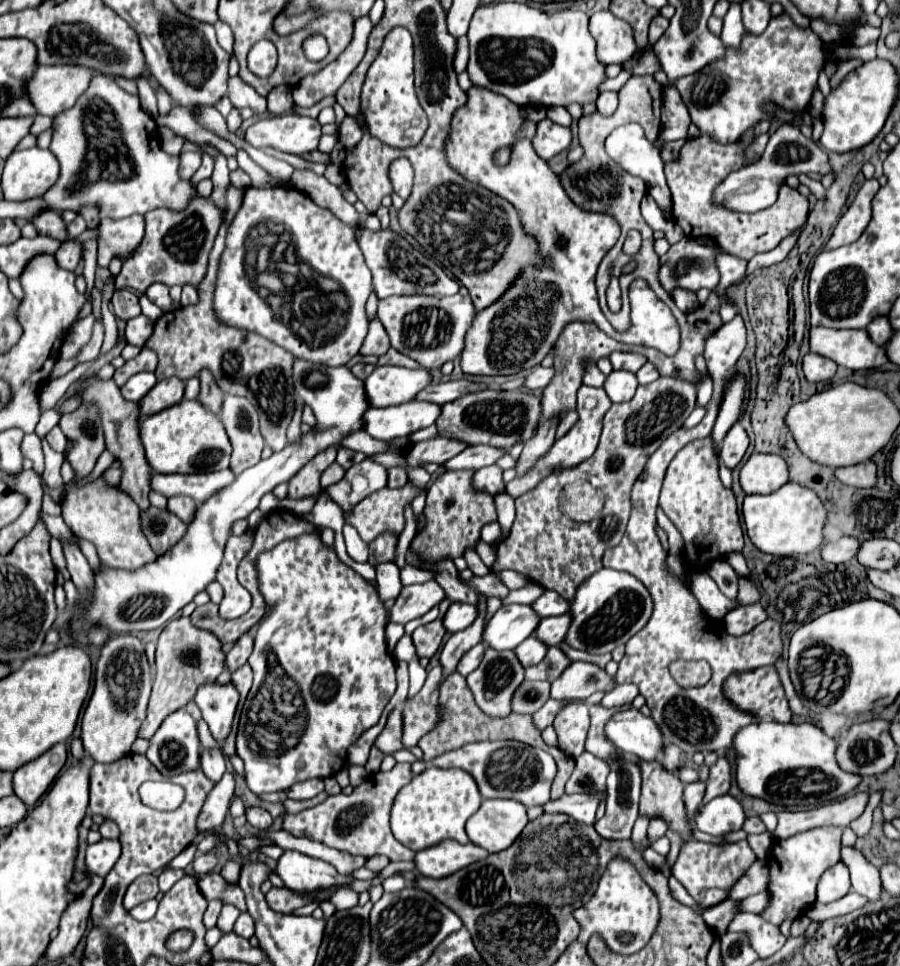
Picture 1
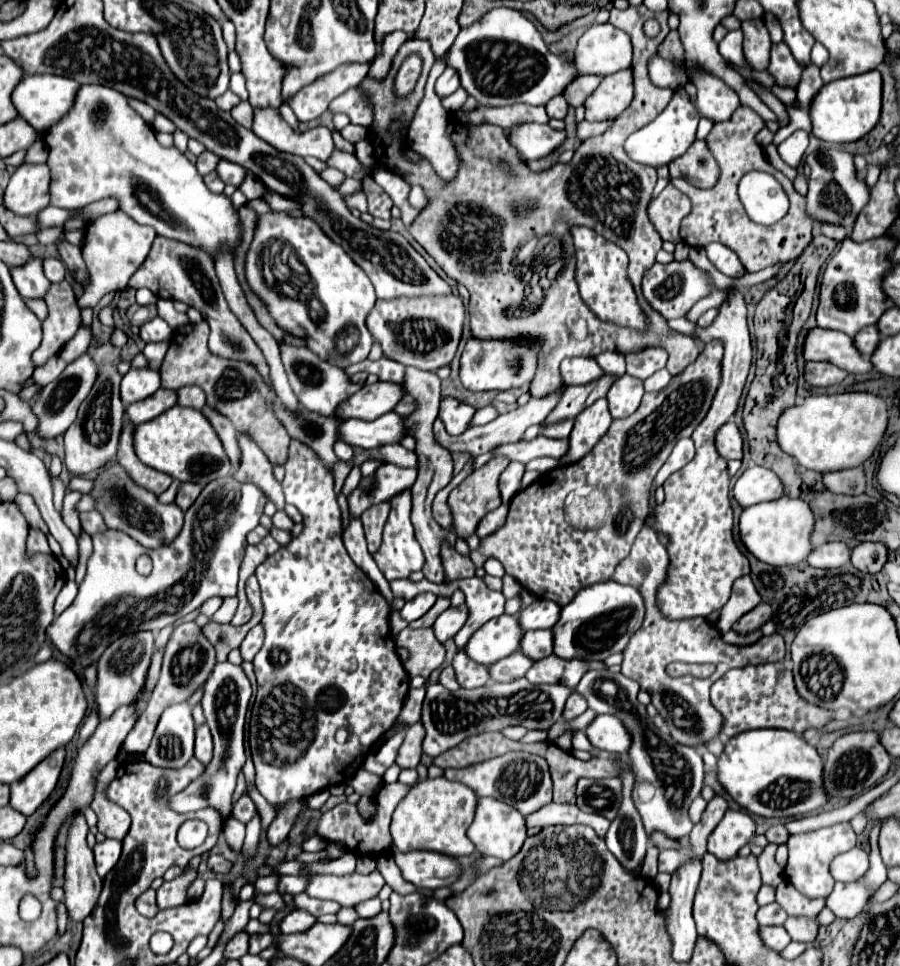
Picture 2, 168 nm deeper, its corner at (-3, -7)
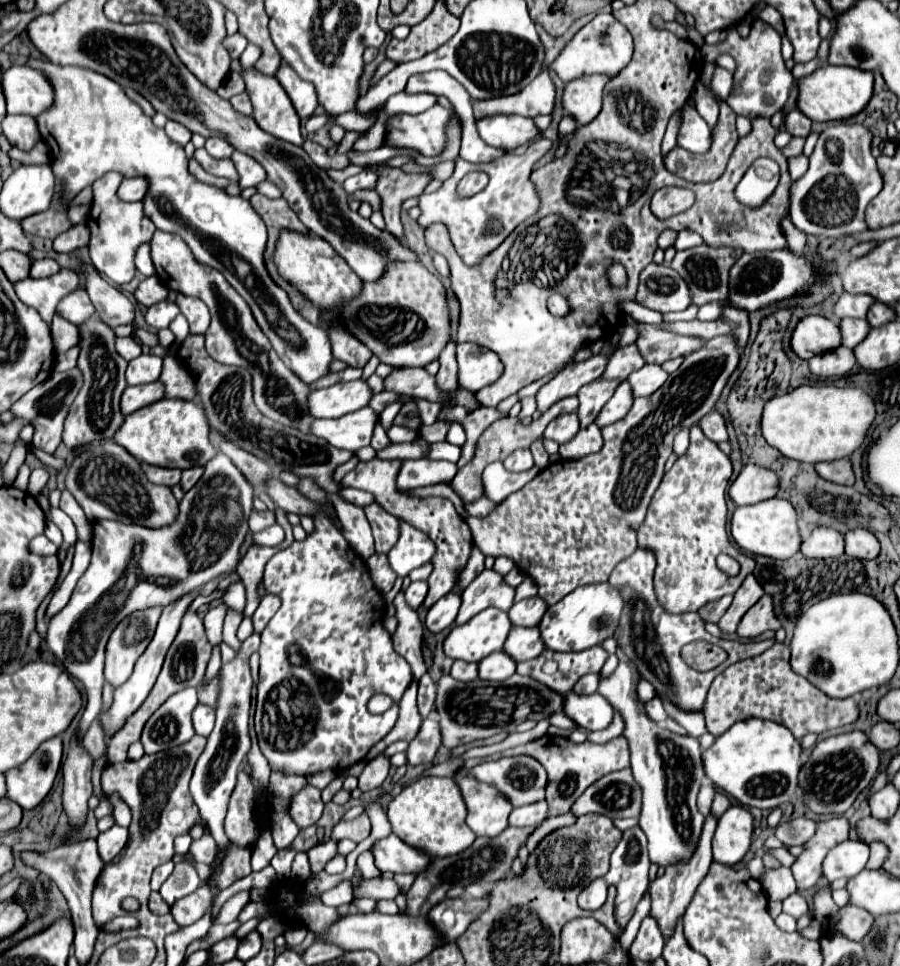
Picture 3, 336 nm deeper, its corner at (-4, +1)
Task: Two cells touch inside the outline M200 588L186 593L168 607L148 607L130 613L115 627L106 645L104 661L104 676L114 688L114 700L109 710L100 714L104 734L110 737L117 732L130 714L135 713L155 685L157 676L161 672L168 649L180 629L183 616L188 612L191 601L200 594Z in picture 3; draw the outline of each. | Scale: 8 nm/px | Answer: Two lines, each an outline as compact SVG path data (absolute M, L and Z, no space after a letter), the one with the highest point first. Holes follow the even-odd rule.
M200 588L190 591L190 593L186 593L183 597L177 598L177 601L173 601L168 607L163 608L156 631L147 649L145 649L145 652L137 659L135 668L133 672L131 672L129 679L125 680L125 683L120 687L114 688L114 700L112 701L113 703L110 709L107 711L102 710L100 714L104 734L106 734L107 737L114 735L122 726L122 722L125 722L126 718L130 717L130 714L135 713L135 711L141 707L142 703L145 702L146 697L149 696L151 688L155 685L157 676L159 672L161 672L166 653L168 653L168 649L171 648L173 640L175 640L175 636L180 629L183 616L188 612L189 605L192 603L191 601L193 601L200 592Z
M161 606L148 607L130 613L128 617L122 619L115 627L114 631L108 639L106 645L106 658L104 661L104 676L106 681L113 686L113 688L120 687L129 679L131 672L135 668L135 663L139 656L152 640L156 631L163 608Z

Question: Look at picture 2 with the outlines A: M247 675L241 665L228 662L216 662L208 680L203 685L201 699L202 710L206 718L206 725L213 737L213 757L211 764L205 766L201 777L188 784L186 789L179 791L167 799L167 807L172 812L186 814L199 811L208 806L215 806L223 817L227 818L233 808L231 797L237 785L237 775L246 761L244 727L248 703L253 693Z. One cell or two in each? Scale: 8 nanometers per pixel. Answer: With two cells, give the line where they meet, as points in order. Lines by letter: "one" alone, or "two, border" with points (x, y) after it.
A: one

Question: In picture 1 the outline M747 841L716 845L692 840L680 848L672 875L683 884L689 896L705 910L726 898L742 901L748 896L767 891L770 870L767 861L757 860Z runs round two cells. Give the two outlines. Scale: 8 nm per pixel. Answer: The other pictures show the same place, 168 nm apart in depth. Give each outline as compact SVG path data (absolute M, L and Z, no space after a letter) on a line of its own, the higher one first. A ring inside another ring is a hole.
M697 840L688 841L680 848L672 867L672 875L683 884L701 911L711 908L729 897L732 886L735 886L756 862L756 855L749 846L747 841L727 842L721 846Z
M757 860L747 870L744 876L738 880L729 894L730 899L742 901L748 896L767 891L770 879L770 870L767 861Z

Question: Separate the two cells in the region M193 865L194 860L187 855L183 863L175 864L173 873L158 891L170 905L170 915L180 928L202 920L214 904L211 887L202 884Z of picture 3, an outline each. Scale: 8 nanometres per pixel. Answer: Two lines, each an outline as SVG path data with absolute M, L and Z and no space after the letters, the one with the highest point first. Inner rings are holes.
M187 855L183 863L175 864L173 873L161 885L158 892L168 905L173 906L175 902L193 893L202 884L193 865L194 860Z
M200 884L196 891L170 906L170 915L172 915L173 920L177 922L180 928L196 924L212 908L214 897L210 888Z

